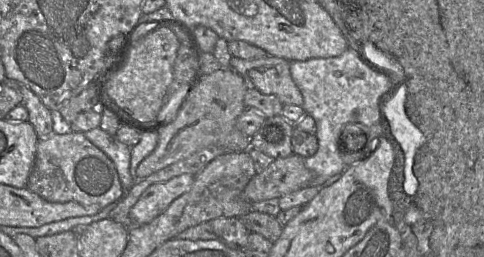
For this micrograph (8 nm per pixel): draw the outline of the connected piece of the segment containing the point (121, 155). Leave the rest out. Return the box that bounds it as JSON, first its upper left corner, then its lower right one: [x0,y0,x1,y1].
[82,127,134,194]

